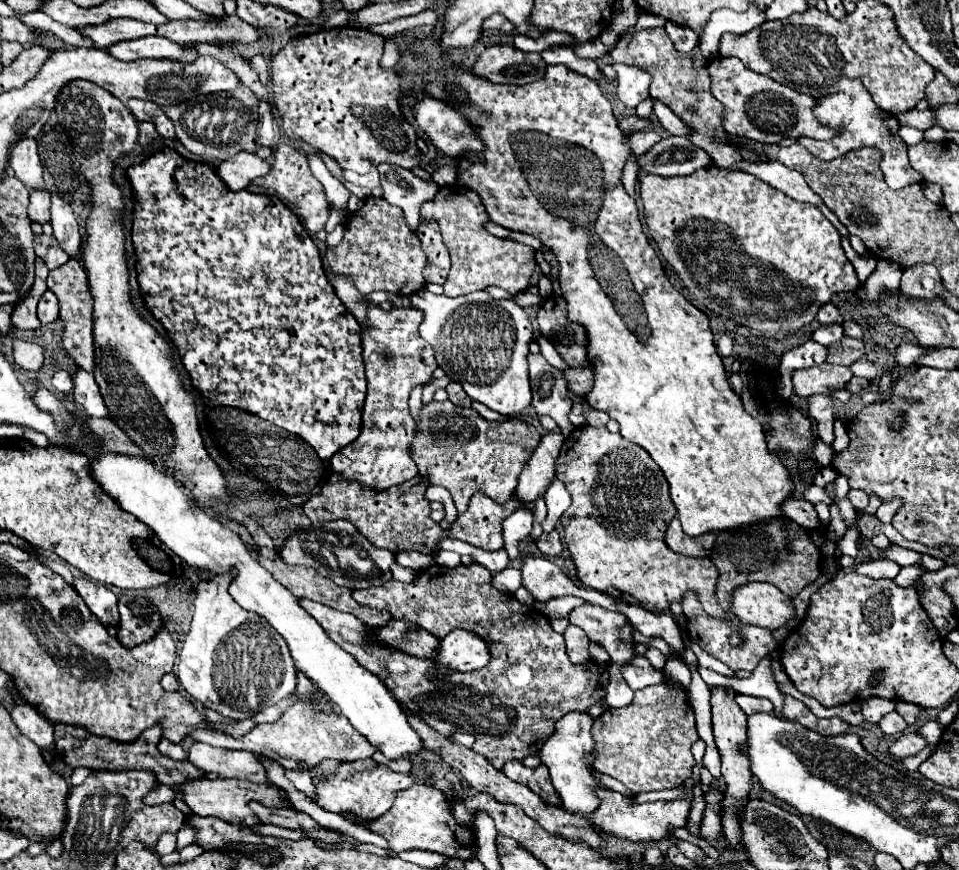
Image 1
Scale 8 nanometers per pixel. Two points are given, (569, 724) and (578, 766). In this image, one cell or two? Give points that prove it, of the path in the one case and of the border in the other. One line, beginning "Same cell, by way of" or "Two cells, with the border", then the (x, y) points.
Same cell, by way of (571, 754)

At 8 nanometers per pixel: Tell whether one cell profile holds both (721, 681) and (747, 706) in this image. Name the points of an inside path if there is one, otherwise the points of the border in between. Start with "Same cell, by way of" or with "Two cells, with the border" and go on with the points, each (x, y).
Two cells, with the border (739, 695), (765, 697), (774, 704), (774, 709)

